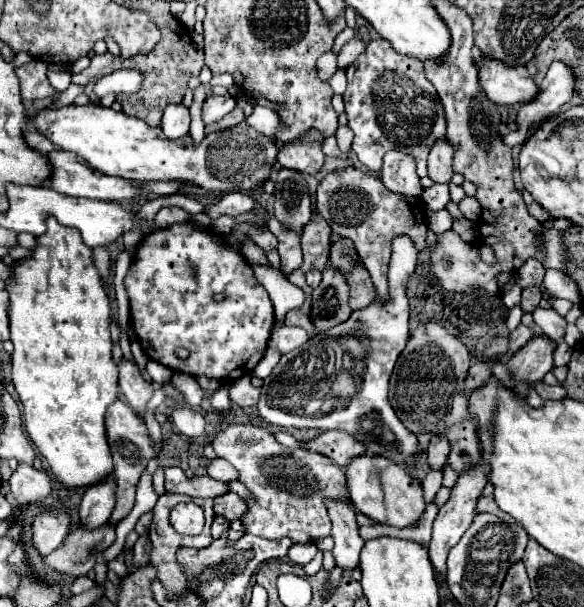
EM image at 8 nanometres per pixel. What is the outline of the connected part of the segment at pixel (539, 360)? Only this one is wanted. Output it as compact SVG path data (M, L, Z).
M533 337L521 351L509 361L507 369L513 381L525 381L529 385L541 381L545 373L553 369L553 341L549 337Z

